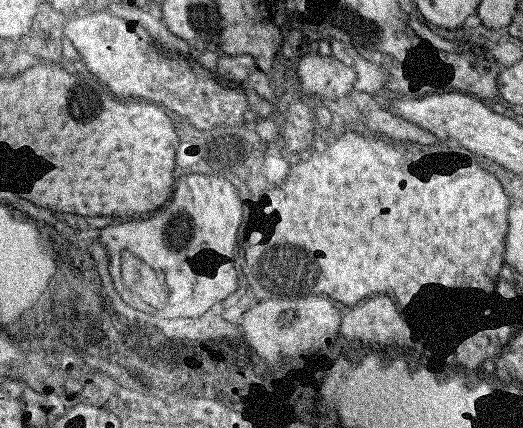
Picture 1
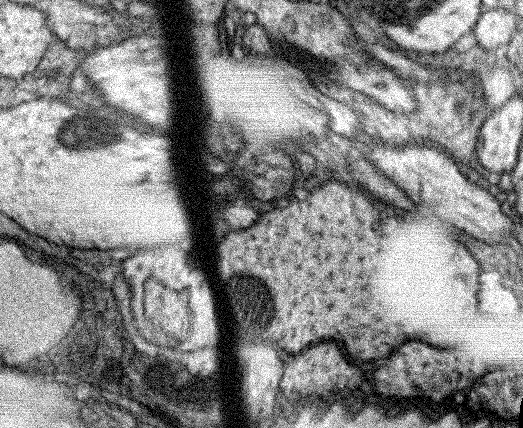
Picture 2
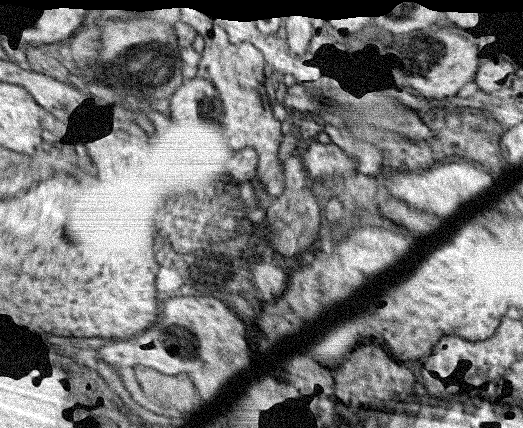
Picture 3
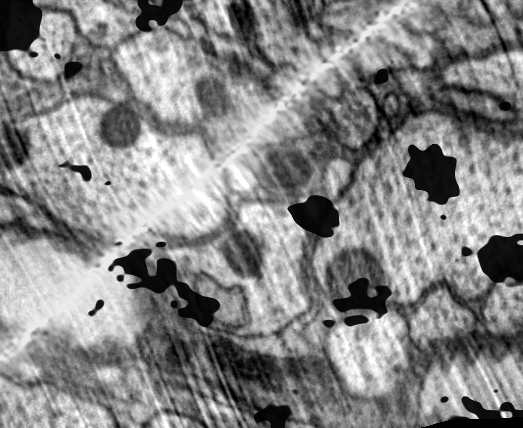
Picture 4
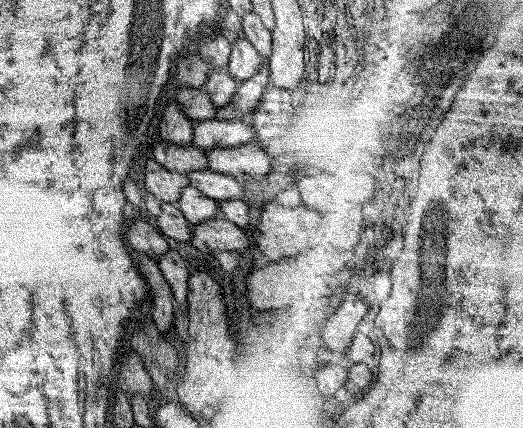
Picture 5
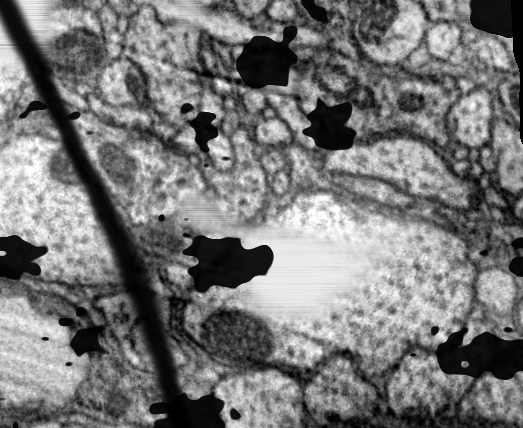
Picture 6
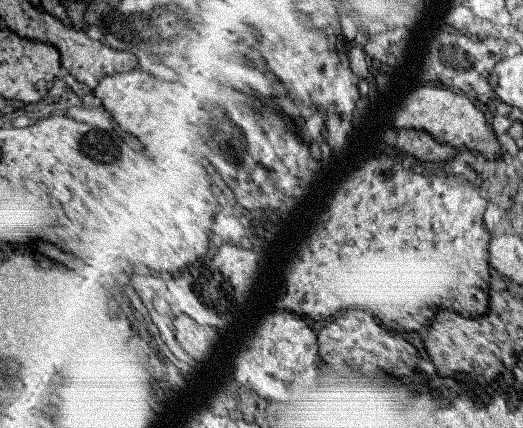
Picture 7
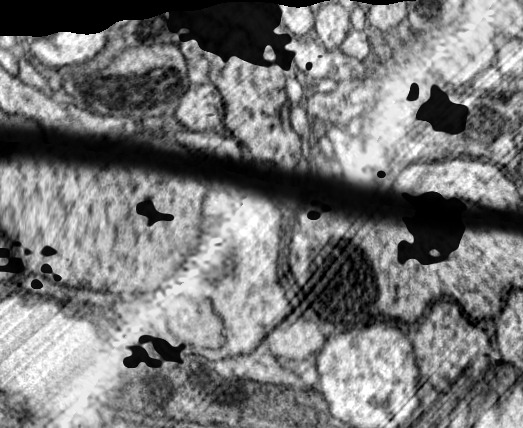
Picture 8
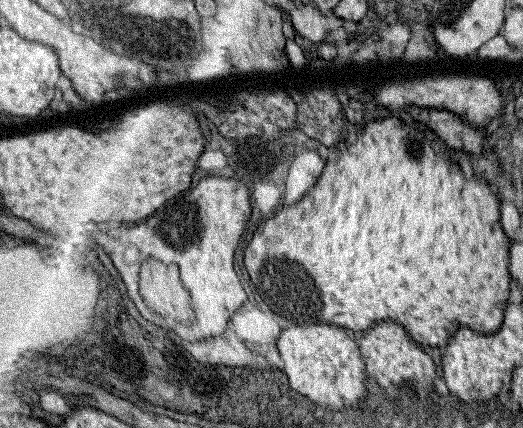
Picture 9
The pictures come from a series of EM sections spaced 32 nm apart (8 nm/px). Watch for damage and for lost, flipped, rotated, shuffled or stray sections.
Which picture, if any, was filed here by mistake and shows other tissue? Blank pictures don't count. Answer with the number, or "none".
5

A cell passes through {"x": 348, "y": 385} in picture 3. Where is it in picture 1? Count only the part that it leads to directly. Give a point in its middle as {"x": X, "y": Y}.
{"x": 376, "y": 321}

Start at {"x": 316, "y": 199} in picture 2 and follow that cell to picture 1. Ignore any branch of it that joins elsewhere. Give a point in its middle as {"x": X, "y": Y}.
{"x": 365, "y": 221}

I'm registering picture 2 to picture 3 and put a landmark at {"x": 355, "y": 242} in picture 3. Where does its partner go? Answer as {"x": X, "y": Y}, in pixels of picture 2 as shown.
{"x": 325, "y": 192}

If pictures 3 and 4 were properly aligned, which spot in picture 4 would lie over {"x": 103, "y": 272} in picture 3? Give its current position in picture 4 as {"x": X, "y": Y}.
{"x": 158, "y": 177}

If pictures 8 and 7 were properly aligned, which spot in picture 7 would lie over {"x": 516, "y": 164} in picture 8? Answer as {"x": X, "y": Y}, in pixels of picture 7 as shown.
{"x": 488, "y": 99}

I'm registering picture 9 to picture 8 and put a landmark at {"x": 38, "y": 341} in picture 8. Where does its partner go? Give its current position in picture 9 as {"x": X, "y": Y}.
{"x": 11, "y": 287}

